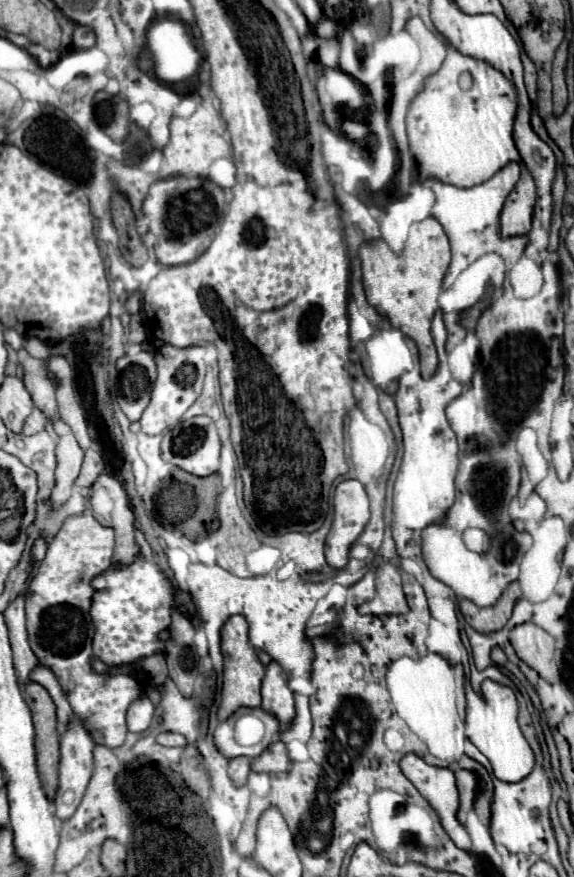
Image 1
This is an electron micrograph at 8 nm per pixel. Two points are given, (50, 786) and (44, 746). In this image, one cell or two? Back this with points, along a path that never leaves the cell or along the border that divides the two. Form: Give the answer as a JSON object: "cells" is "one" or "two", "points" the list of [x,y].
{"cells":"one","points":[[45,766]]}

